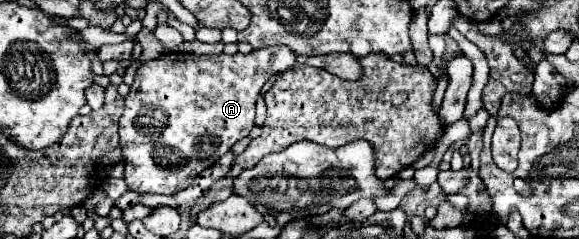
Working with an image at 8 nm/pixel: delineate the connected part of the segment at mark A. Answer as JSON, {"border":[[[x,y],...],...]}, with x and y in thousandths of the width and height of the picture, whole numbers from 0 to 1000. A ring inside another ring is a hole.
{"border":[[[454,197],[430,230],[333,230],[333,222],[282,222],[275,247],[250,255],[233,305],[230,364],[216,414],[216,464],[206,498],[206,607],[216,665],[216,766],[233,808],[299,816],[330,774],[347,724],[347,674],[364,699],[413,582],[437,540],[440,431],[451,364],[475,305],[503,280],[496,197]]]}

